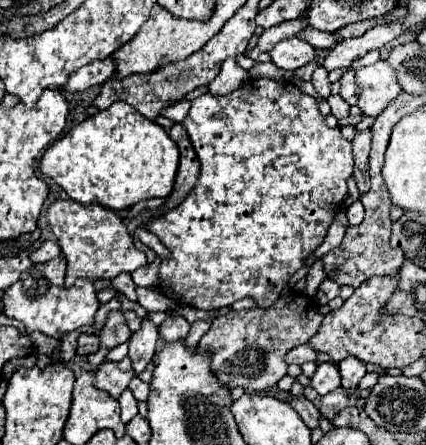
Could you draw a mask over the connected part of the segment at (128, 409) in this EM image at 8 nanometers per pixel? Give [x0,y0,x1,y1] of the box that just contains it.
[118,389,138,423]

